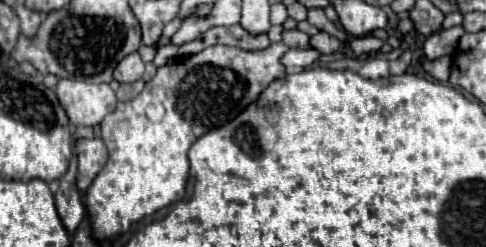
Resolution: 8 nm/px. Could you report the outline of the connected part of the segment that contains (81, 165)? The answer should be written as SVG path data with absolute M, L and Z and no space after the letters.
M100 137L74 139L74 155L78 157L76 185L78 185L78 191L84 193L92 183L92 179L98 175L98 171L104 167L108 159L108 151Z

